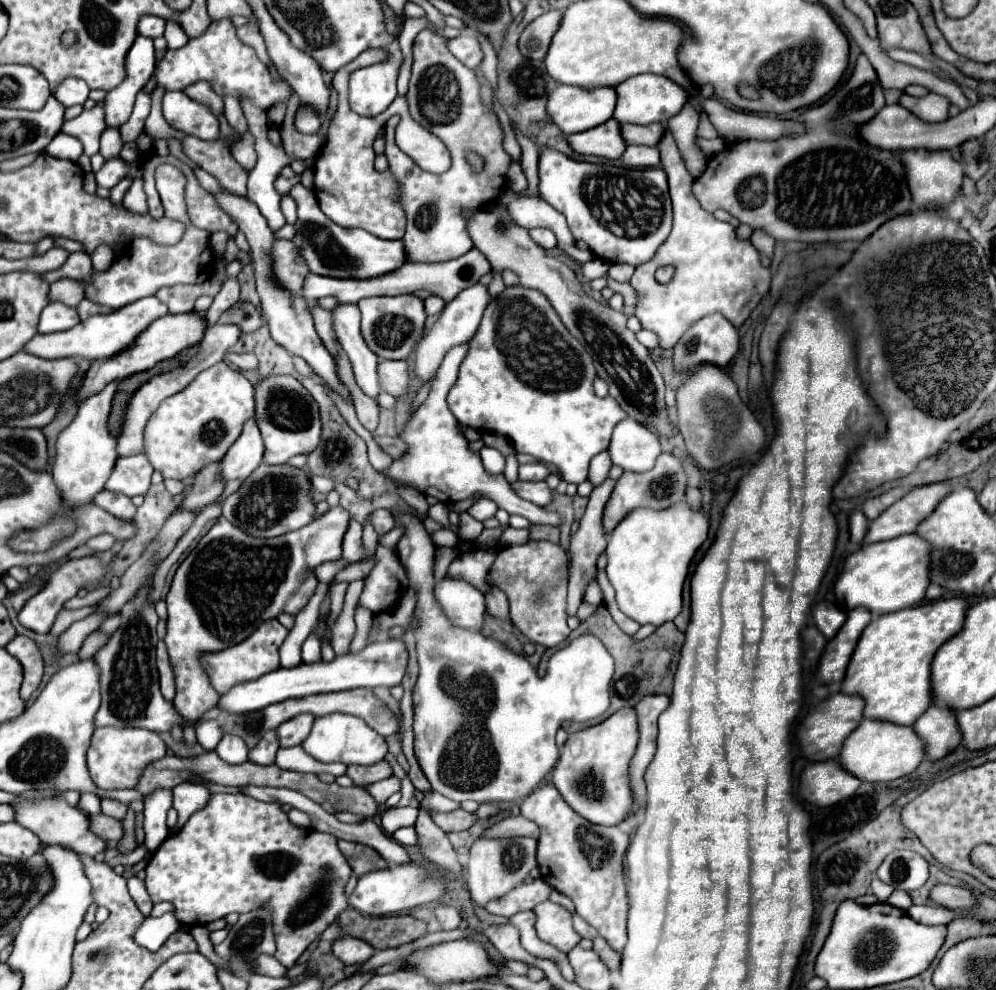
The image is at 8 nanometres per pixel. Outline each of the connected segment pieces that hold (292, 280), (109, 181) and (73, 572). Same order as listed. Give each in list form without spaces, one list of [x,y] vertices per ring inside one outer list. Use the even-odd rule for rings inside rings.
[[[287,239],[275,240],[272,259],[272,272],[281,287],[297,295],[305,281],[305,273],[309,273],[309,267],[305,265],[305,261],[301,261],[297,247]]]
[[[111,159],[111,161],[105,161],[105,165],[101,167],[99,173],[95,173],[95,179],[97,179],[97,185],[99,185],[99,187],[111,189],[111,187],[115,187],[125,175],[141,177],[141,175],[143,175],[143,169],[141,169],[139,163],[125,163],[123,159]]]
[[[85,557],[85,559],[79,559],[79,561],[67,561],[67,563],[63,563],[57,571],[51,573],[47,585],[45,585],[39,593],[35,593],[35,595],[23,605],[23,609],[19,611],[19,623],[21,623],[23,627],[35,631],[35,633],[49,633],[49,629],[51,629],[57,613],[61,611],[63,603],[65,603],[67,599],[71,599],[73,595],[77,595],[79,589],[83,589],[89,584],[99,585],[102,578],[107,571],[109,571],[107,567],[108,565],[105,565],[99,557]]]

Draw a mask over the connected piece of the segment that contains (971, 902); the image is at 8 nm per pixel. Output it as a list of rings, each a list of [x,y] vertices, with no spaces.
[[[935,885],[931,889],[931,899],[947,909],[973,909],[977,905],[977,899],[969,889],[953,885]]]

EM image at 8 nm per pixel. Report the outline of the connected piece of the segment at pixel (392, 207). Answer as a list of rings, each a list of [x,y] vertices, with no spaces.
[[[345,67],[335,73],[333,87],[339,93],[339,107],[329,125],[325,149],[315,157],[313,163],[313,173],[315,173],[313,185],[319,207],[331,221],[337,221],[337,225],[359,227],[385,239],[401,239],[405,235],[405,211],[401,209],[399,203],[399,195],[401,195],[399,185],[389,169],[379,173],[373,167],[375,161],[373,141],[391,115],[407,113],[407,99],[395,97],[395,101],[377,117],[361,117],[355,111],[351,111],[347,101],[349,91],[347,91]]]

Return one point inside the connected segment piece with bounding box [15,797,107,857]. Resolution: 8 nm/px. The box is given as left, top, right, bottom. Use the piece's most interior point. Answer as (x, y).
(53, 820)

